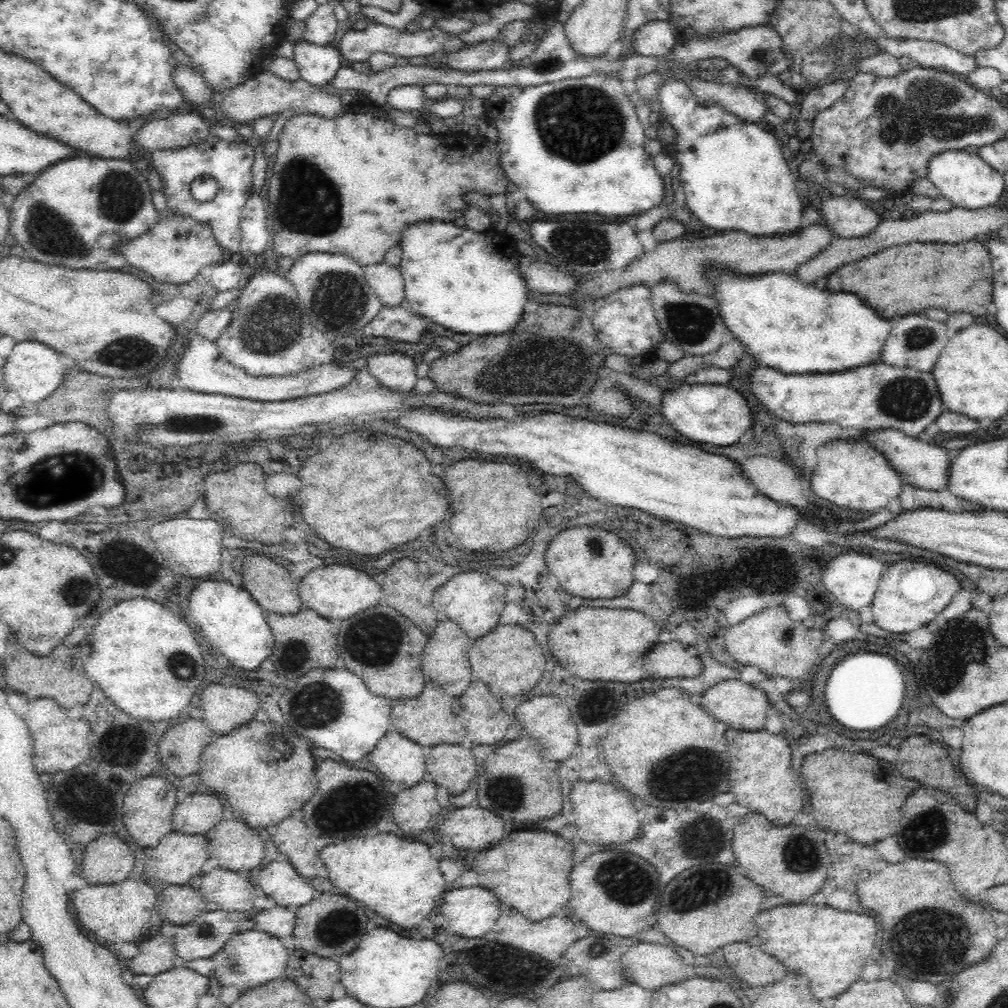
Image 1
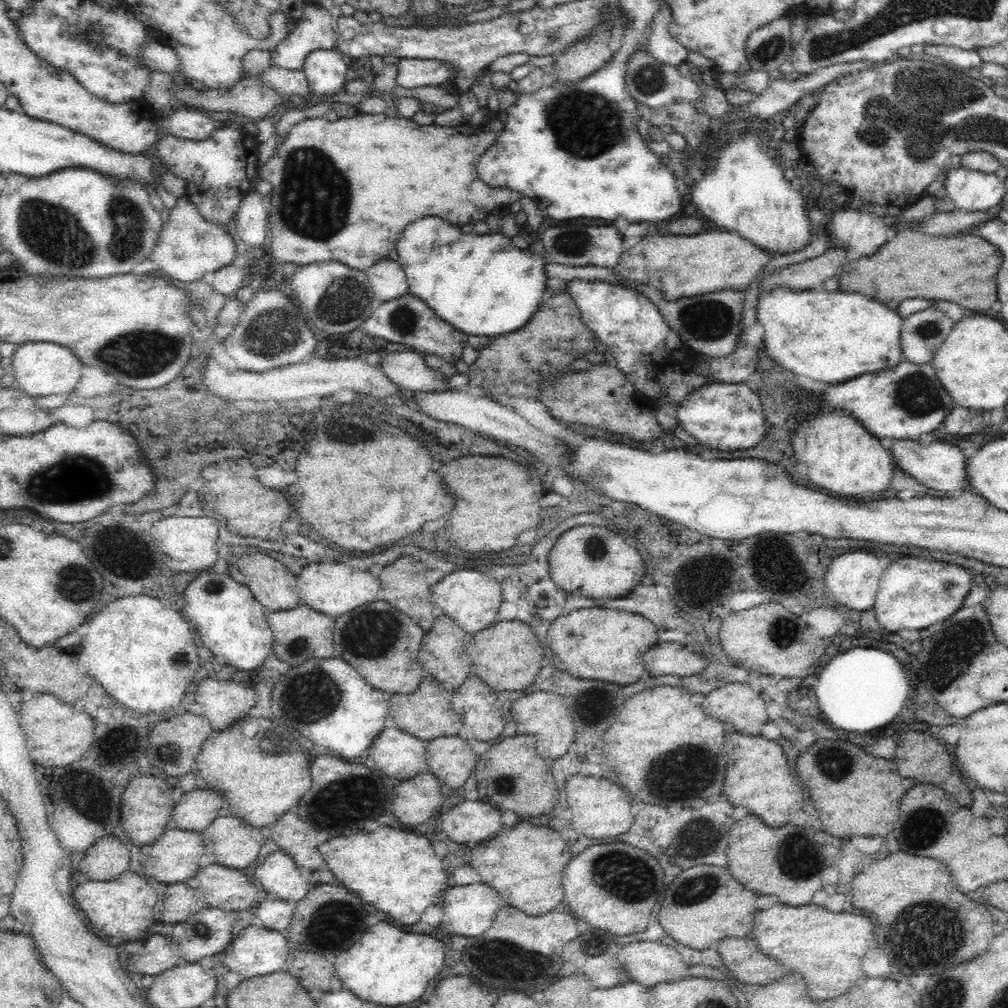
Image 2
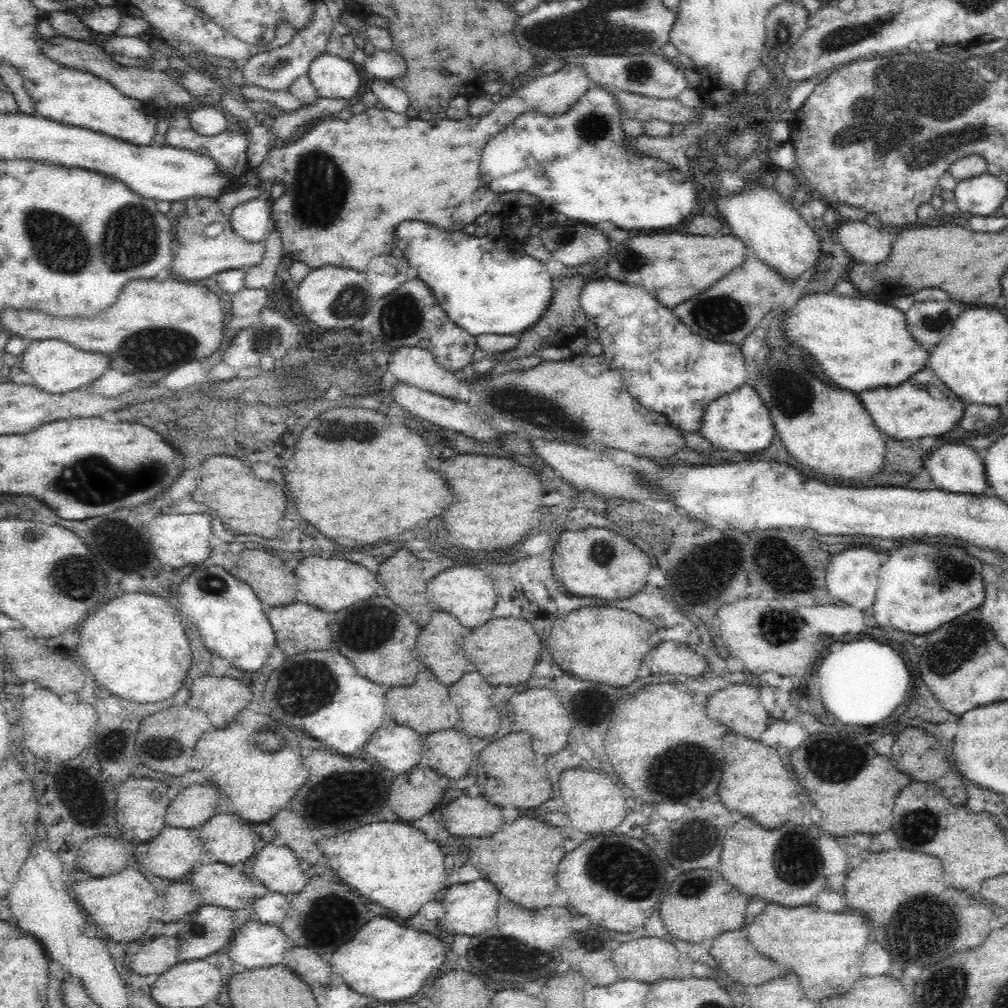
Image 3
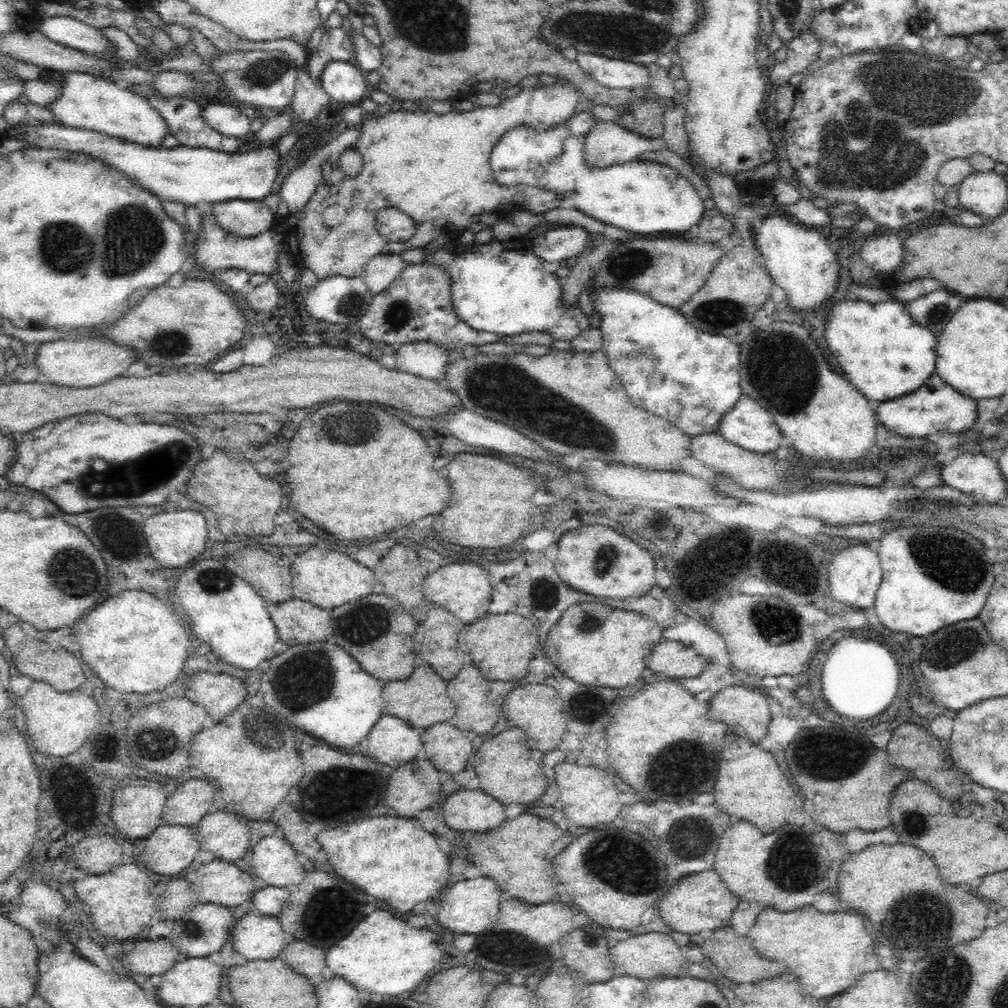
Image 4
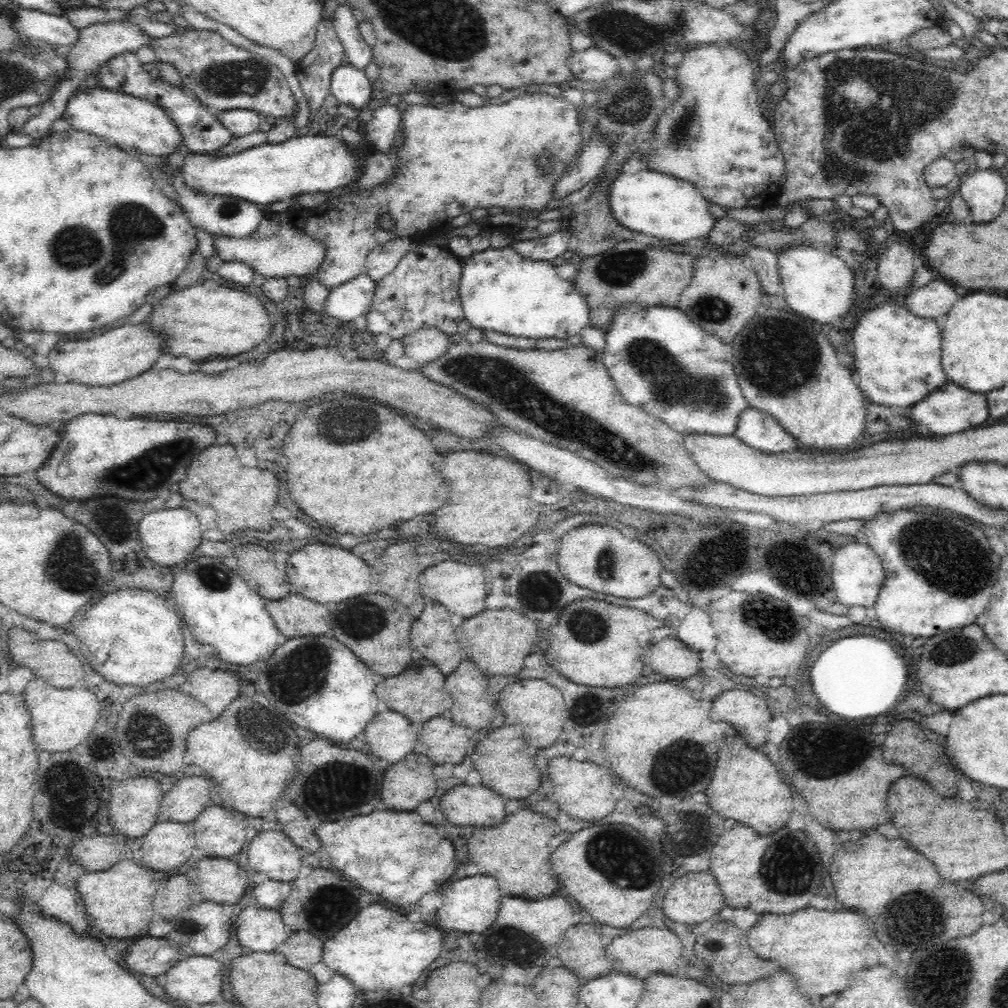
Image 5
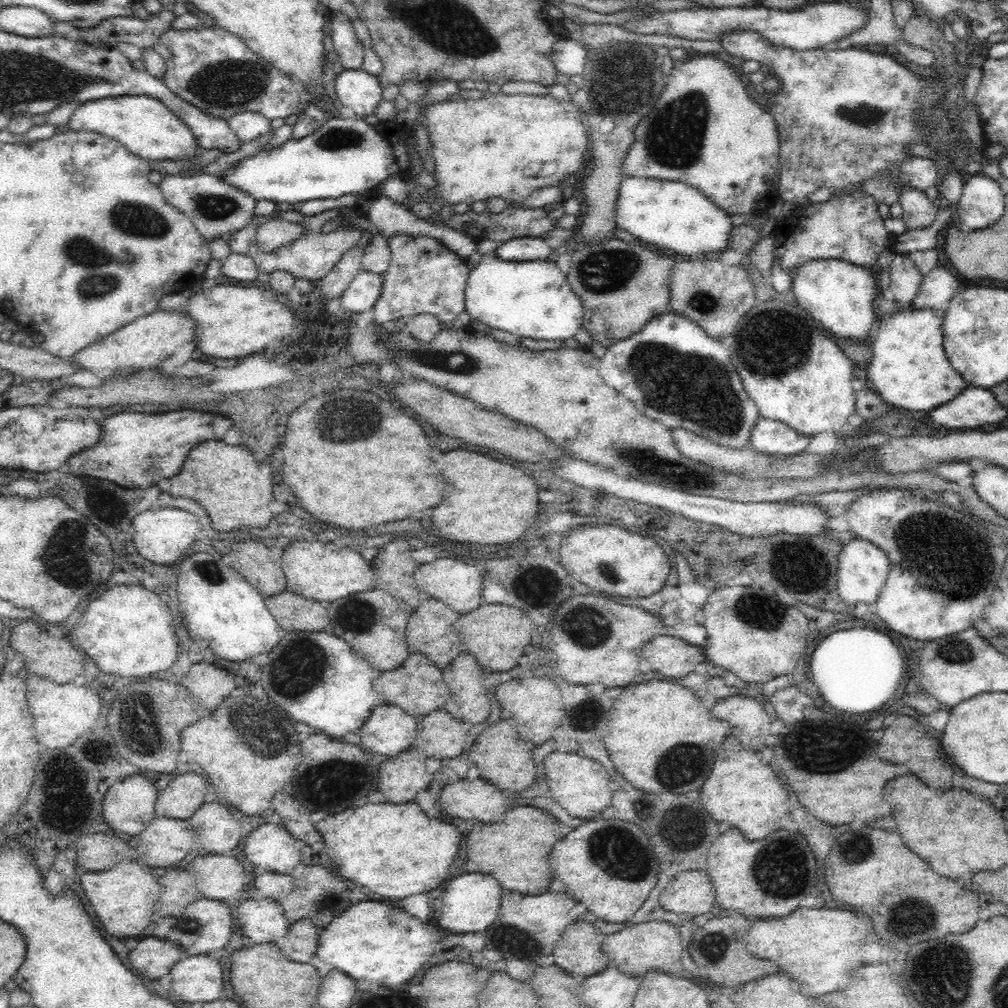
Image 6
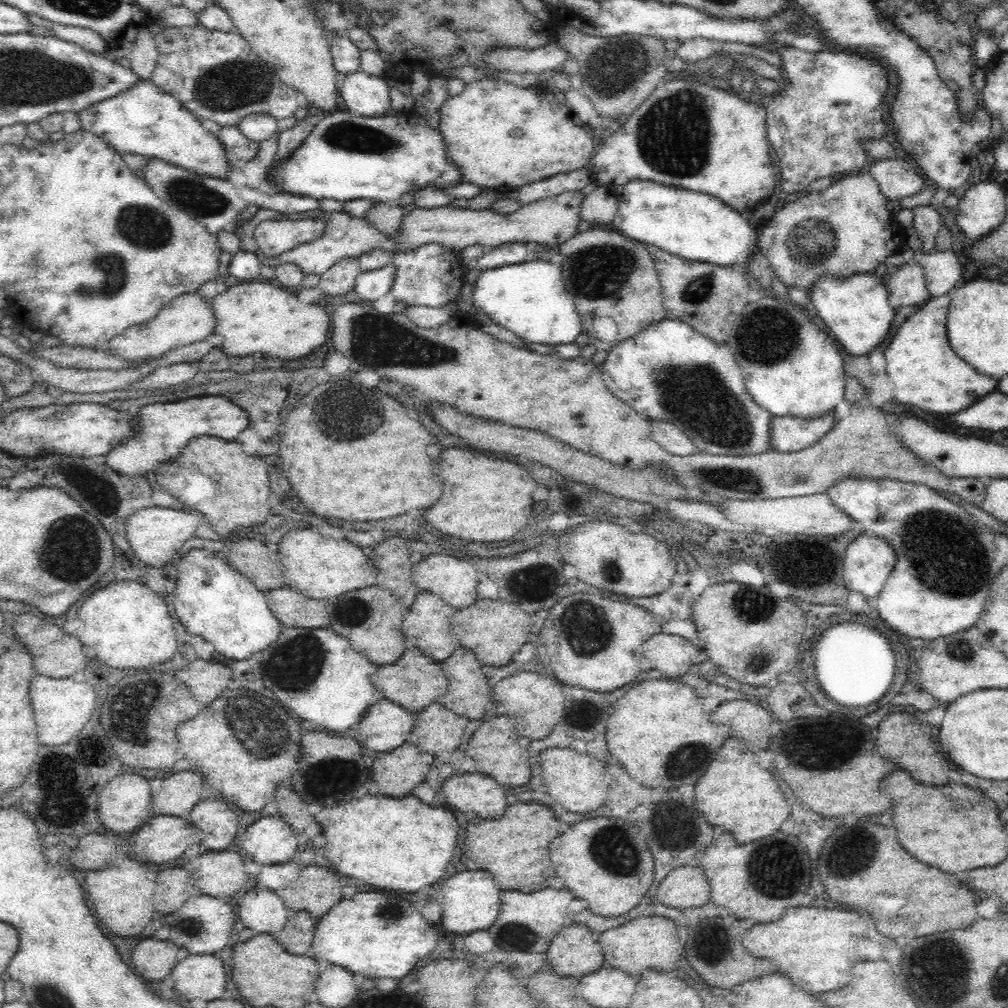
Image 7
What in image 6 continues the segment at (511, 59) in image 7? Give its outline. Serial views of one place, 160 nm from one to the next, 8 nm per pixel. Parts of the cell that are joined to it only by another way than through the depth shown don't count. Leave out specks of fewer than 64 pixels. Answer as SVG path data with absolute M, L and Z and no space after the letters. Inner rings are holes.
M565 39L555 43L551 52L551 59L559 74L564 76L583 76L587 50L574 40Z

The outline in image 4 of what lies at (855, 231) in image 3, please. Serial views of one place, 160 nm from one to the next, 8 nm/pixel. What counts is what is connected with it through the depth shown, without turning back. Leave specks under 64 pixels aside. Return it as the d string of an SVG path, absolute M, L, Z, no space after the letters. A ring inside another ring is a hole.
M892 234L874 235L860 246L860 262L877 272L896 271L904 262L904 249L900 240Z

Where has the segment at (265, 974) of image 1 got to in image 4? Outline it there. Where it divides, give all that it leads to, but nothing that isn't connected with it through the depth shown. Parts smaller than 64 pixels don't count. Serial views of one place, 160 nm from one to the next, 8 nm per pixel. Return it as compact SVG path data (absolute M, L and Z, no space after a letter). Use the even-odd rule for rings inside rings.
M246 914L231 929L233 949L247 962L281 957L284 947L293 940L276 916Z

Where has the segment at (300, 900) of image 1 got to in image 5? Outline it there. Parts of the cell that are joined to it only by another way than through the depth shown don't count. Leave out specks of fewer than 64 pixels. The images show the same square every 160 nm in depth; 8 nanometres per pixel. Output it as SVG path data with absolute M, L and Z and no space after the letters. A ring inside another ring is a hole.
M260 831L248 846L247 859L254 873L266 874L278 882L292 882L304 863L296 850L292 839L283 832Z

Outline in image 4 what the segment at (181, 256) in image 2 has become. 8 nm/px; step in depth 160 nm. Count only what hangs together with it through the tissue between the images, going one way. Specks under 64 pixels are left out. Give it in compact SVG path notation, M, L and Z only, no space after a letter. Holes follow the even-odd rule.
M209 207L202 208L202 226L201 232L196 234L196 242L194 244L194 259L197 268L201 270L214 270L220 272L226 269L246 270L251 275L259 272L262 274L270 274L277 279L278 272L278 253L287 251L286 238L288 227L280 226L282 234L275 230L266 230L261 234L253 237L239 237L223 230L222 227L215 222L213 214L209 212Z

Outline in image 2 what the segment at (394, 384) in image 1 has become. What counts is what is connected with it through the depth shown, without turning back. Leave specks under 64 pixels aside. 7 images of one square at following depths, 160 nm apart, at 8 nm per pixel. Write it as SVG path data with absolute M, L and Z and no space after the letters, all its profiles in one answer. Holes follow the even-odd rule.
M418 351L381 354L378 366L388 380L401 389L424 392L449 389L444 381L444 373L429 370L424 363L423 354Z

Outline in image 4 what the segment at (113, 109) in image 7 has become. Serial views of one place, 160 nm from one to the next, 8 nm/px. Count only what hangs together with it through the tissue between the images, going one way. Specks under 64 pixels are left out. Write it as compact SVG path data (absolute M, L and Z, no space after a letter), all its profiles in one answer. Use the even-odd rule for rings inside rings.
M41 69L38 79L49 81L52 77L60 79L60 94L48 104L48 108L54 114L54 120L64 126L94 130L148 147L160 147L162 138L168 134L166 121L160 113L146 98L129 88L122 89L116 82L92 73L74 71Z

